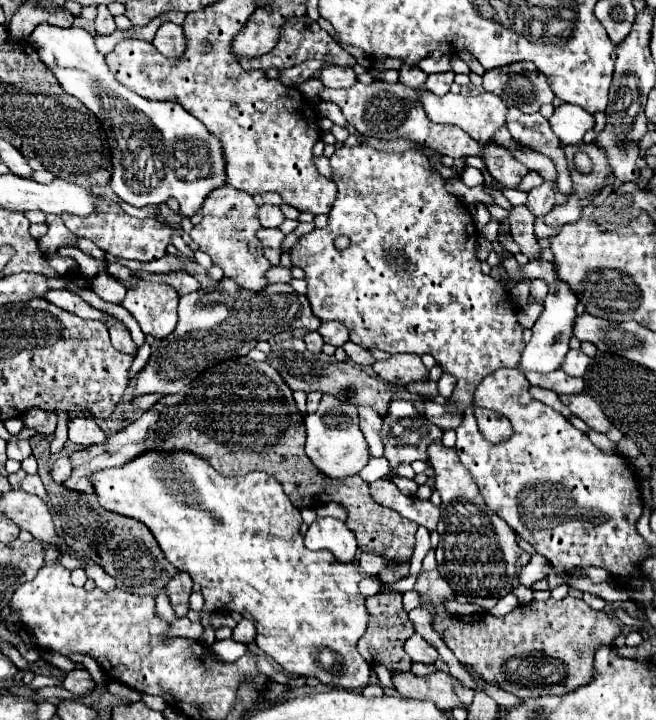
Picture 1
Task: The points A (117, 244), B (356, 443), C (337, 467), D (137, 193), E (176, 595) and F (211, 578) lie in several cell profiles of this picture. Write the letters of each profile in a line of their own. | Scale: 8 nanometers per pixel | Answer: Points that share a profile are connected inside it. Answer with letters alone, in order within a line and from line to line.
A
B C
D
E
F

